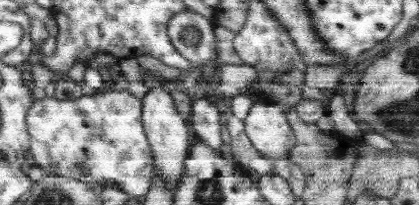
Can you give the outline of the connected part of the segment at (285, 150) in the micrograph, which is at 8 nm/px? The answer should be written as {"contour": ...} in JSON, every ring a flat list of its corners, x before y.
{"contour":[[254,101,244,120,244,131,262,156,279,160,288,157,295,147,291,123,287,121,287,113,277,104]]}

